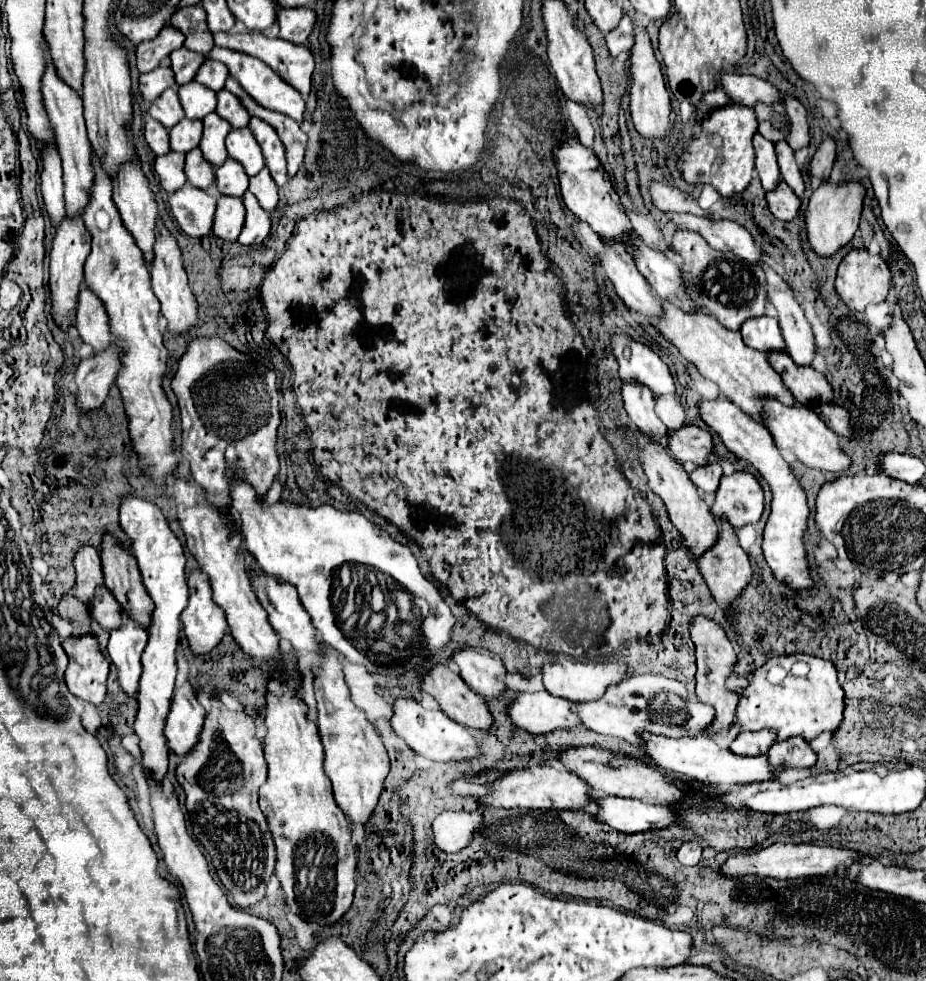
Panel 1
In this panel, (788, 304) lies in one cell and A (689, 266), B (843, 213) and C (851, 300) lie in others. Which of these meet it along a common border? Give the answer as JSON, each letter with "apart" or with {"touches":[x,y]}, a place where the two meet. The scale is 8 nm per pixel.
{"A":{"touches":[764,280]},"B":"apart","C":"apart"}

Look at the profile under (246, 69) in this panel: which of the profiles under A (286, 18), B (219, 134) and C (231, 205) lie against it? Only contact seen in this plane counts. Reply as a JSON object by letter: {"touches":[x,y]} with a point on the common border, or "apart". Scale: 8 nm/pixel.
{"A":"apart","B":"apart","C":"apart"}

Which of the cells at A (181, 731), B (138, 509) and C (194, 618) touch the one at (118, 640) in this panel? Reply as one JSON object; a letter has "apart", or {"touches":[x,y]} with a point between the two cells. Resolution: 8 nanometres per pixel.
{"A":"apart","B":{"touches":[140,662]},"C":"apart"}

